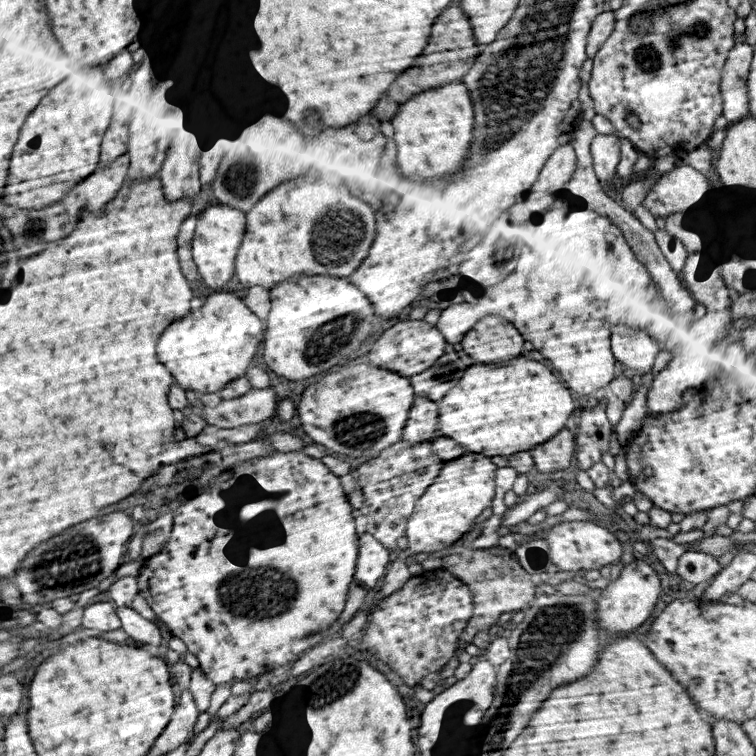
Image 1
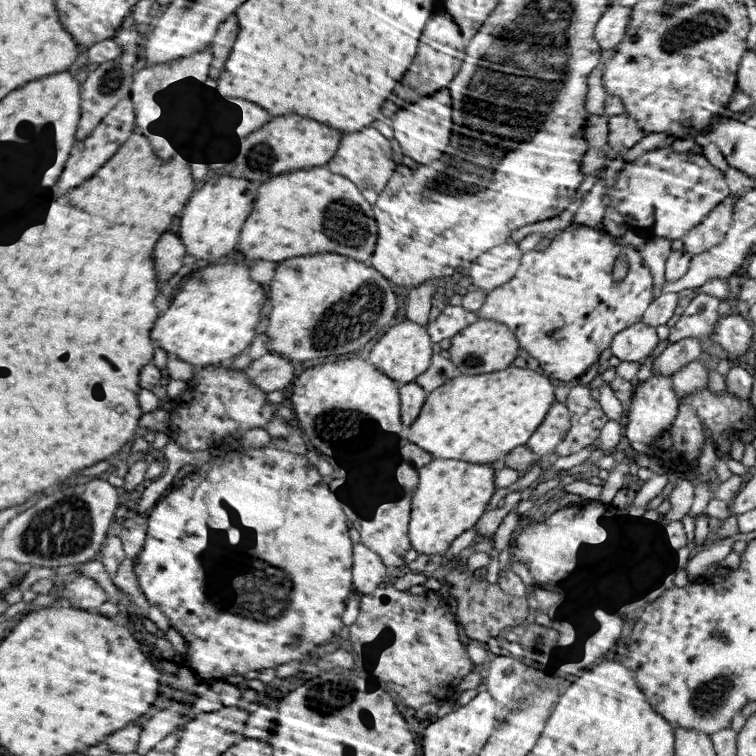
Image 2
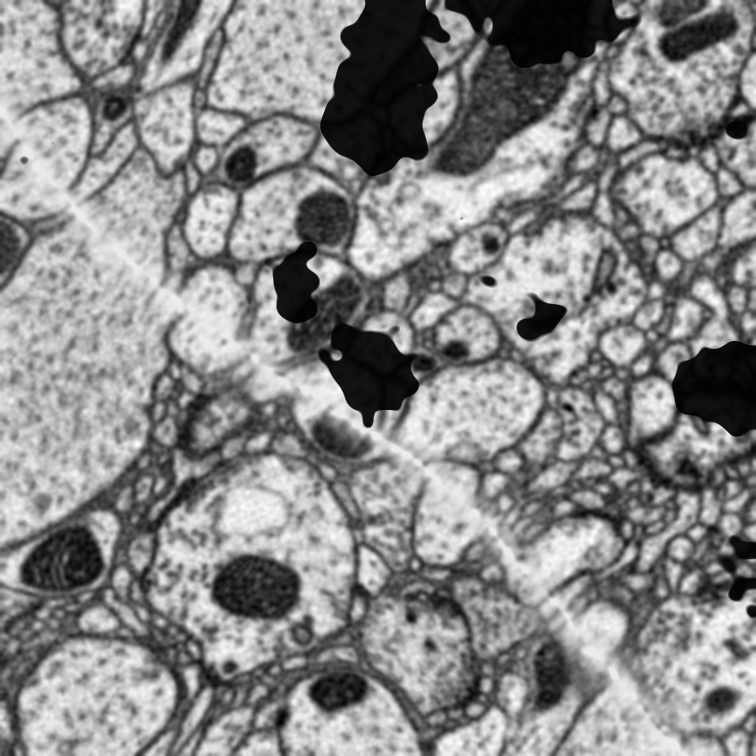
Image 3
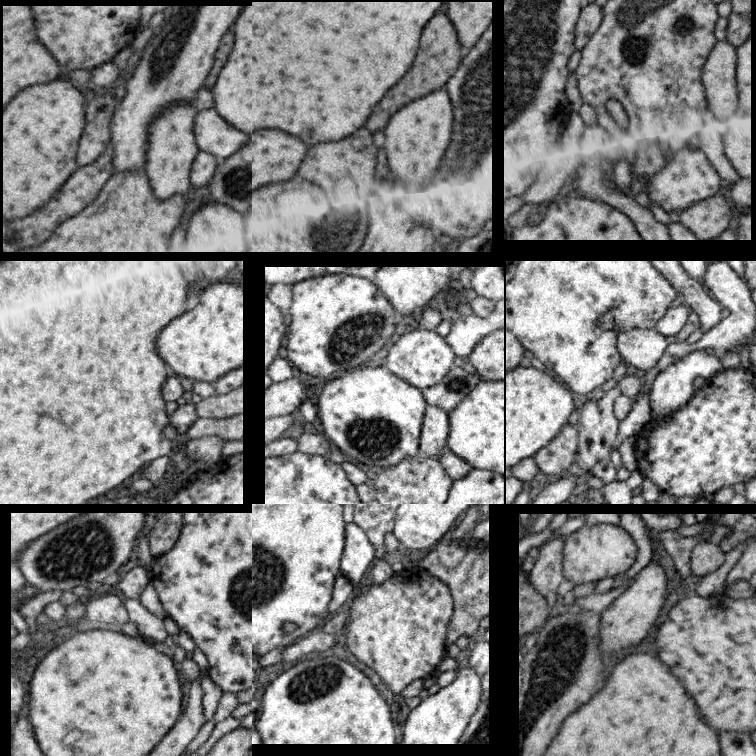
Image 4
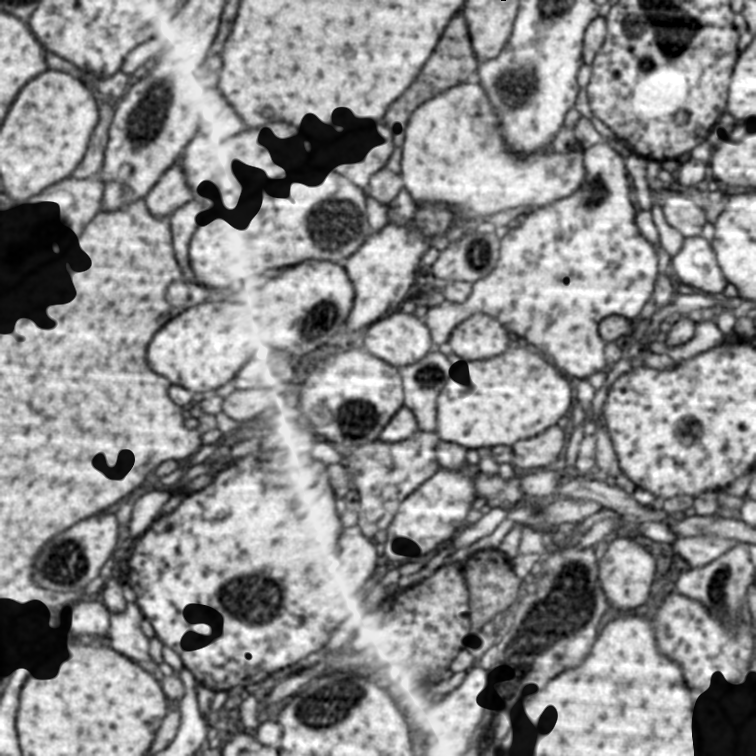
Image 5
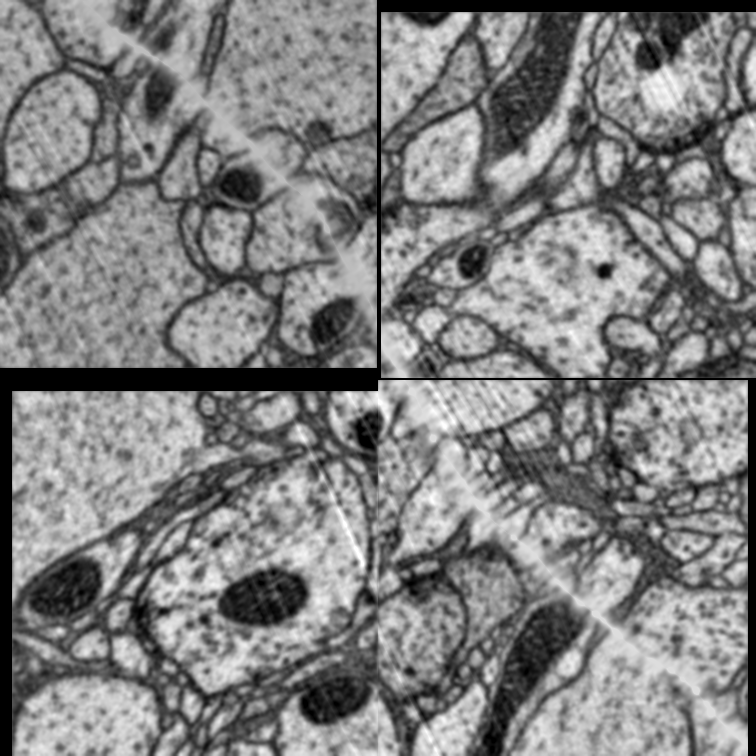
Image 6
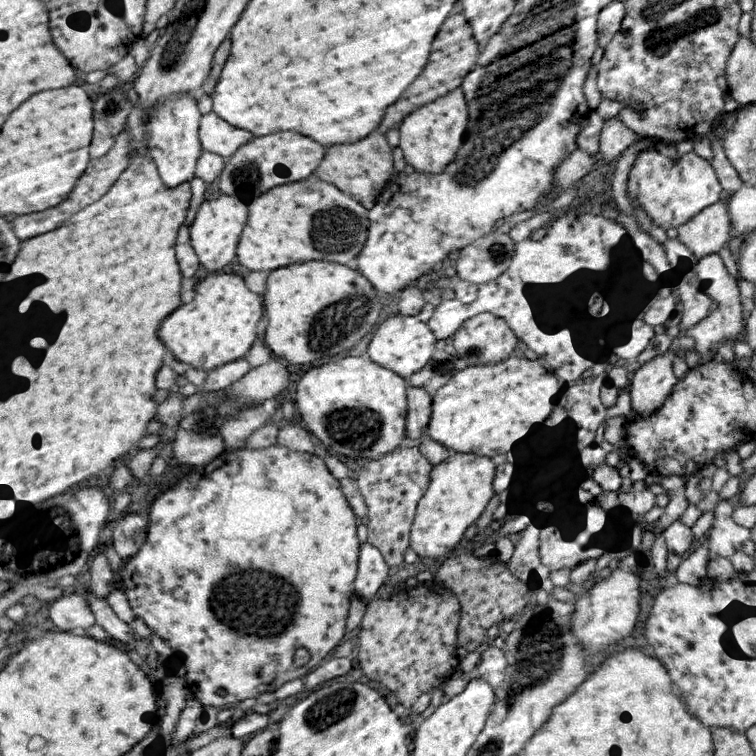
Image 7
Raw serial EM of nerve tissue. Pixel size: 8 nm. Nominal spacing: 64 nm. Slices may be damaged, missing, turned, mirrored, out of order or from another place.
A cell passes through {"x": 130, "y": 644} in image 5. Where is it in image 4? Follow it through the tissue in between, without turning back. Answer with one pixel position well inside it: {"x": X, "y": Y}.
{"x": 149, "y": 626}

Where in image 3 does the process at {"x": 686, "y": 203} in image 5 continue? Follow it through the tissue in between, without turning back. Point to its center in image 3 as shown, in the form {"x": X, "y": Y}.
{"x": 700, "y": 236}

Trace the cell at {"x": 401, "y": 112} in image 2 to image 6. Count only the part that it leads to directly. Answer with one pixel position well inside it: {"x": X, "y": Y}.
{"x": 442, "y": 158}

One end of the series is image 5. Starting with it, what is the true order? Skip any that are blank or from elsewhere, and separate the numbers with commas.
5, 6, 1, 4, 7, 3, 2

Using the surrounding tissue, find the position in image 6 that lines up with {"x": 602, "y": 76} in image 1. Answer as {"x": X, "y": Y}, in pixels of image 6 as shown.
{"x": 606, "y": 75}

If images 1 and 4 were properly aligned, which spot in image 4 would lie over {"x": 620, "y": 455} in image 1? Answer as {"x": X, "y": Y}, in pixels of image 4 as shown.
{"x": 625, "y": 447}

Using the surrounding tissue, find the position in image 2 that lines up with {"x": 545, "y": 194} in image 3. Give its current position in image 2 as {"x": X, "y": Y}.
{"x": 550, "y": 209}

